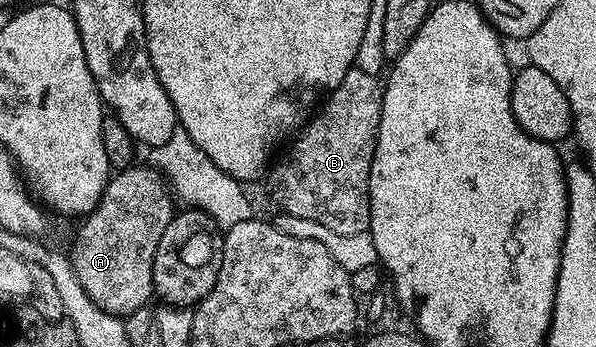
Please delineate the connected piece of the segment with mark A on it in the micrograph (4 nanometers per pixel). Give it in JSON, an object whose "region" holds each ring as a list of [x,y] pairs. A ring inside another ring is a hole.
{"region":[[[131,166],[115,171],[106,183],[100,202],[90,211],[89,216],[81,221],[82,229],[74,242],[74,249],[68,252],[76,278],[87,291],[92,302],[103,308],[108,314],[125,318],[136,310],[151,303],[154,291],[154,259],[157,244],[164,235],[164,230],[176,215],[176,201],[166,182],[166,177],[156,168],[149,166]]]}

